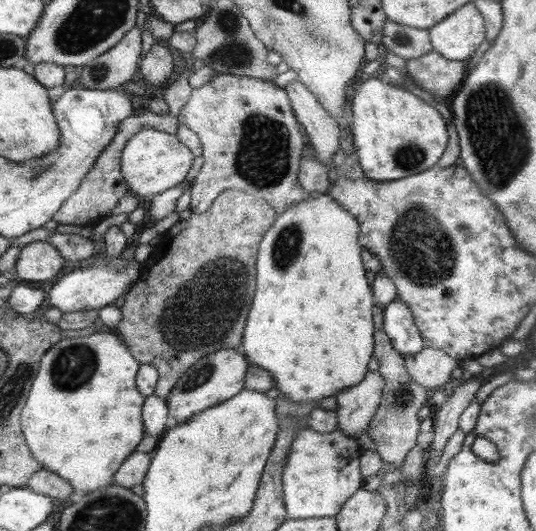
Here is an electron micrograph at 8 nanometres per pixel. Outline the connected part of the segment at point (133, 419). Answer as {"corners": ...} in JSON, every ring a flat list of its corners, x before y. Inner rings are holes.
{"corners":[[97,331,85,337,63,337,55,345,52,345,41,358,38,372,32,383,30,394,28,395,28,400,23,406,22,414,20,415,22,432,31,455,43,468,56,473,59,477,69,482,76,497,113,485,115,472,120,468,120,465,126,461,127,456,135,451,135,448,139,445,143,436,146,435,142,422,142,407,145,397,139,393,136,384,136,375,139,368,140,363,131,355,126,344,123,343,117,335,112,334,111,332]]}

